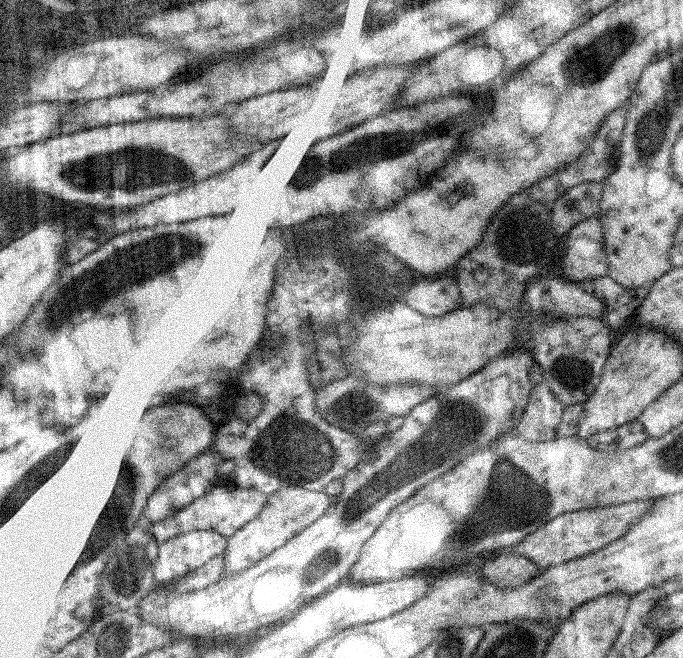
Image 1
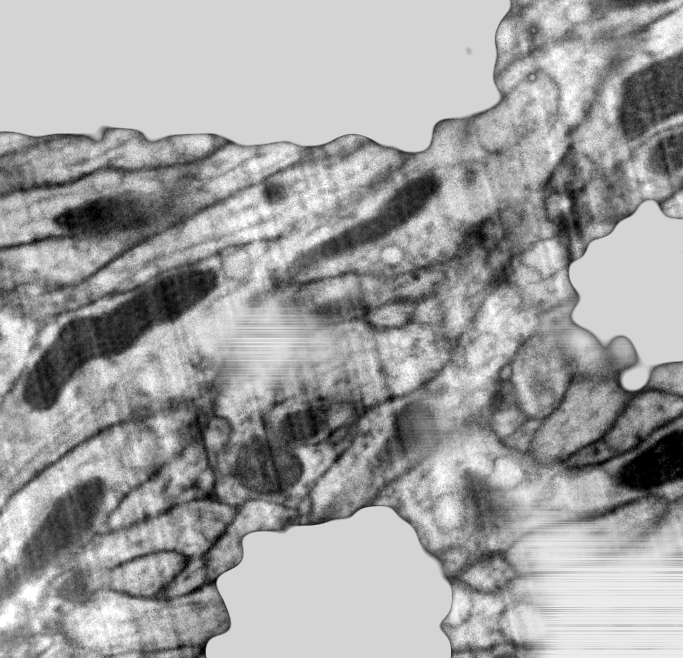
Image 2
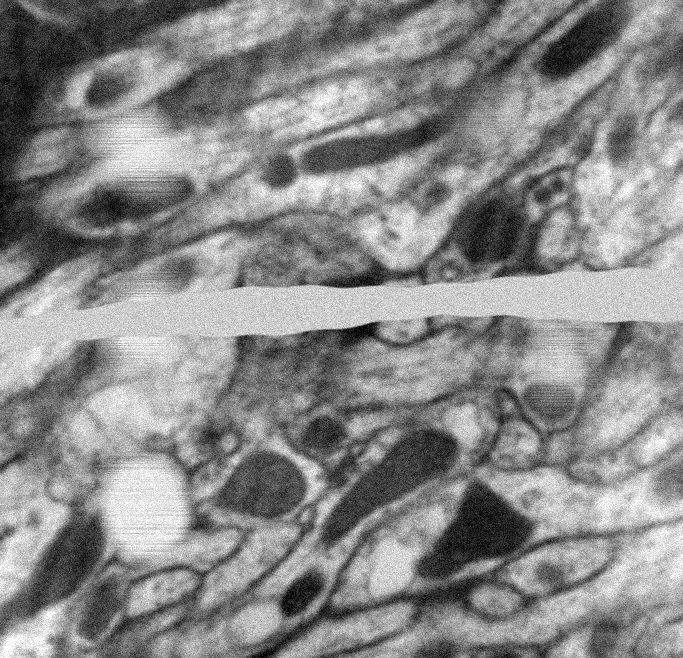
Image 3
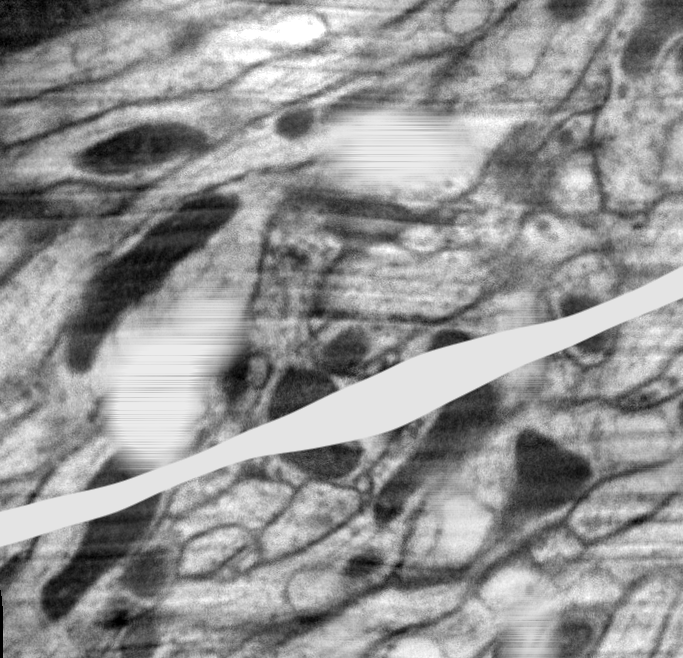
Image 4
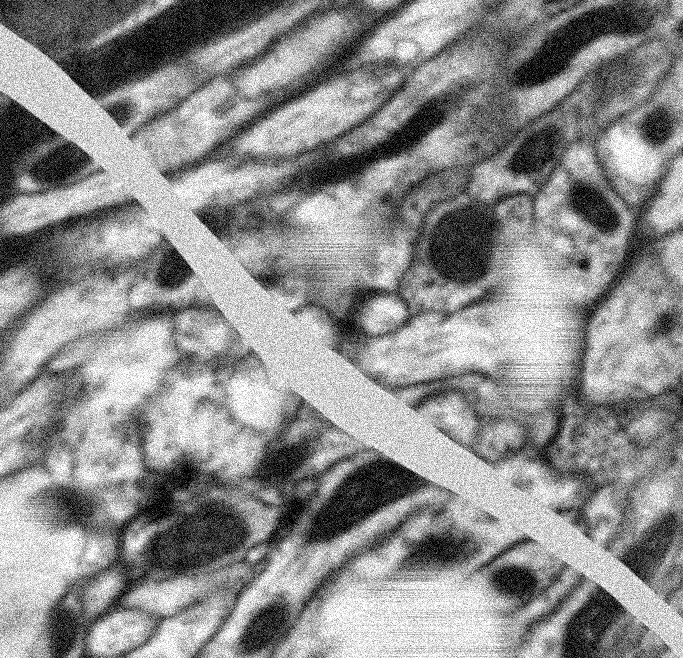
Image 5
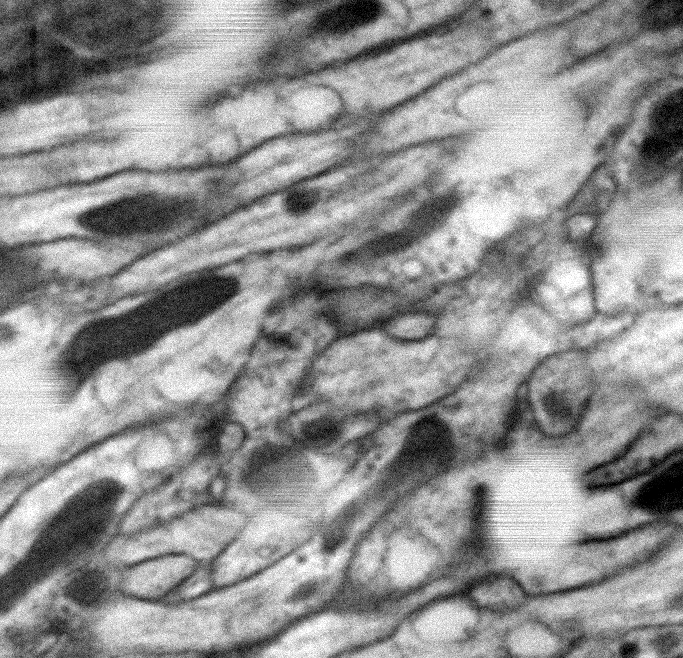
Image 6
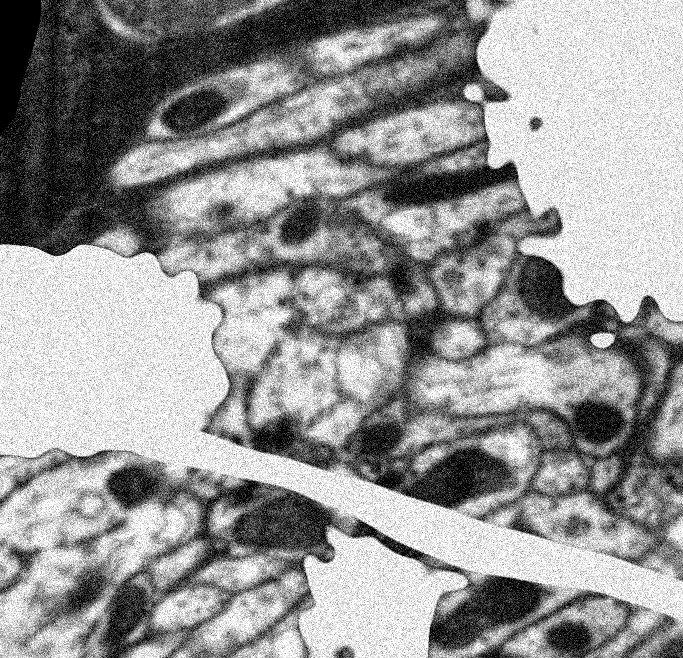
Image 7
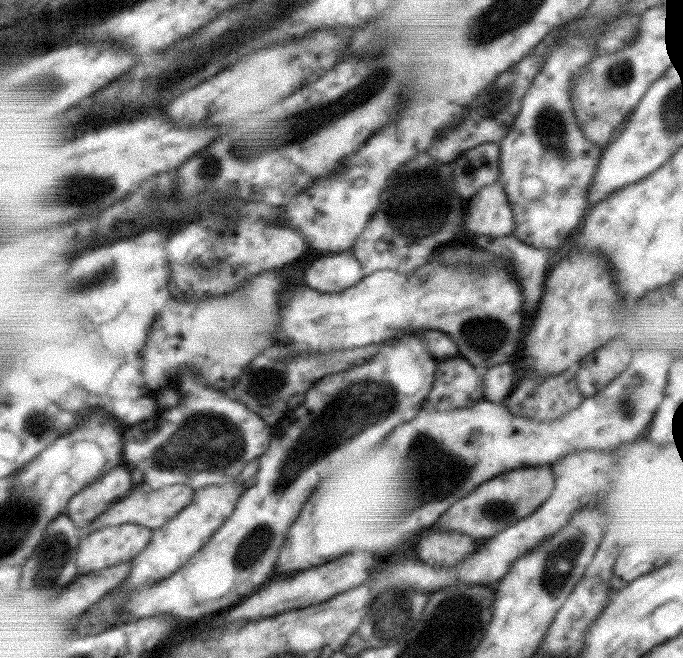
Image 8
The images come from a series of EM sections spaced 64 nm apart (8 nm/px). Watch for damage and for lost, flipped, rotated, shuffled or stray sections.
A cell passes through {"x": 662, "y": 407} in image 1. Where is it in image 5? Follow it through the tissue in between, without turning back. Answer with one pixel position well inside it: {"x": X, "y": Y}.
{"x": 647, "y": 429}

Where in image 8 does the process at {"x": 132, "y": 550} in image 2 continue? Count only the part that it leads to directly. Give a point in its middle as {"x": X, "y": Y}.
{"x": 152, "y": 509}

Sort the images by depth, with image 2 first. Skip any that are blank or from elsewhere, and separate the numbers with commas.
2, 6, 4, 1, 3, 8, 7, 5

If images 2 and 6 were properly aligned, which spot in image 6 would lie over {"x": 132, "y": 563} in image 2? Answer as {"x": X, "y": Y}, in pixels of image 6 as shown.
{"x": 141, "y": 565}

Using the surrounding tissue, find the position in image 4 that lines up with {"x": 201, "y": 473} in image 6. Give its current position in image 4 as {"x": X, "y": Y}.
{"x": 233, "y": 420}

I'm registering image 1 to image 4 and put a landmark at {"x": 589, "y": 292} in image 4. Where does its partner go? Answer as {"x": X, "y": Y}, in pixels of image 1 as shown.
{"x": 580, "y": 355}

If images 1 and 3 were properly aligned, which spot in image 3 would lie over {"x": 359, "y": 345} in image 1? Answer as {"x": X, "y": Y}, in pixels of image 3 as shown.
{"x": 324, "y": 377}

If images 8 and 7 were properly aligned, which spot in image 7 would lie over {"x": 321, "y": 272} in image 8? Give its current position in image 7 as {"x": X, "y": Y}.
{"x": 445, "y": 336}

